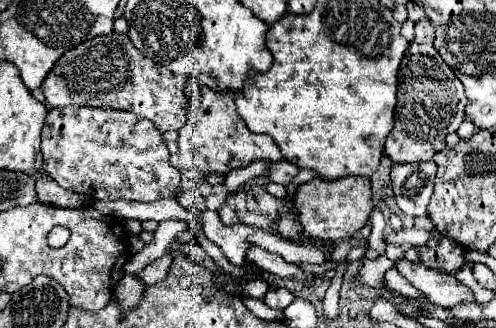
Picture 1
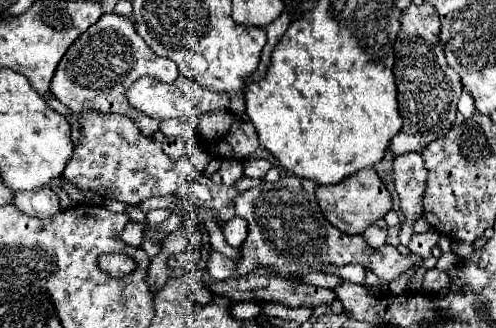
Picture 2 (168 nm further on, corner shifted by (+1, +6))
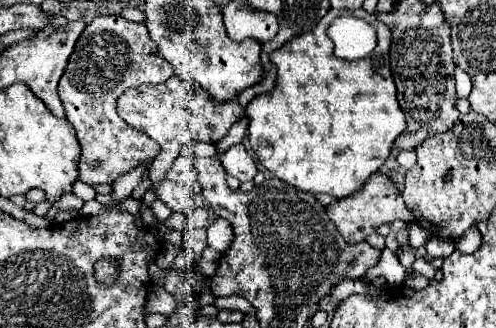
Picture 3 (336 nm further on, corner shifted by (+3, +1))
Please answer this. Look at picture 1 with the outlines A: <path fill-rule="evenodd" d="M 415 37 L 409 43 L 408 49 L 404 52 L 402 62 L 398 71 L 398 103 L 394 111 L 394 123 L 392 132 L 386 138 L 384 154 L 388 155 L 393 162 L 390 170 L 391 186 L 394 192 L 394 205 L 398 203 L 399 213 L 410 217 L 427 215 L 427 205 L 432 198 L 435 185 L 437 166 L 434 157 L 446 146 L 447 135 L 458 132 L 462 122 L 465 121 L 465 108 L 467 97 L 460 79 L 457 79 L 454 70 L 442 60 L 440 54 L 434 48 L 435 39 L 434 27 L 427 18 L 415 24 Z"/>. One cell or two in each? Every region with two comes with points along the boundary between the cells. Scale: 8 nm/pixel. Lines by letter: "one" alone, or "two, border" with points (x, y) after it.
A: two, border (432, 160), (412, 162), (393, 164)

